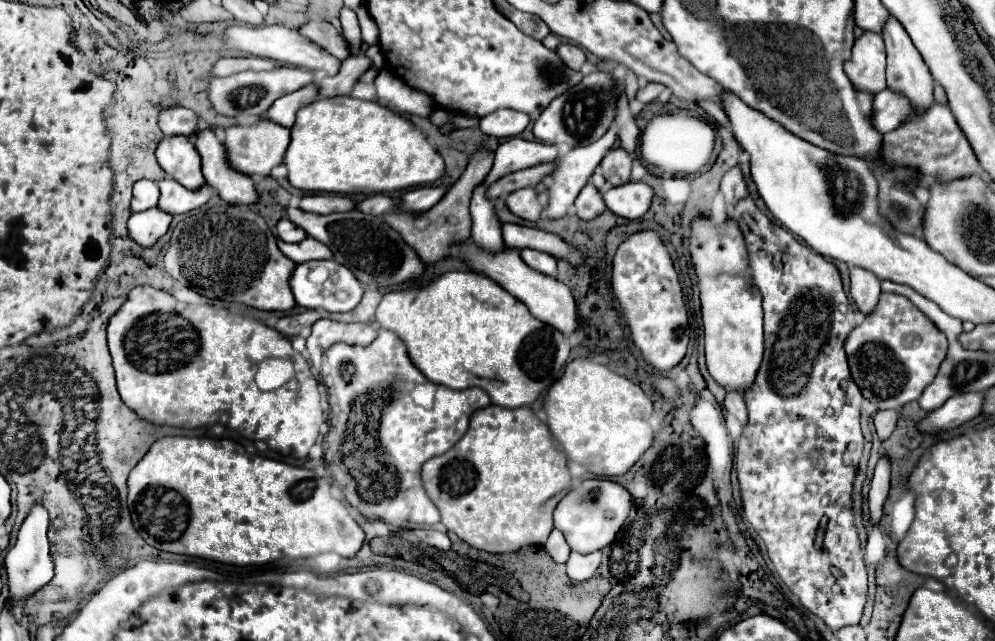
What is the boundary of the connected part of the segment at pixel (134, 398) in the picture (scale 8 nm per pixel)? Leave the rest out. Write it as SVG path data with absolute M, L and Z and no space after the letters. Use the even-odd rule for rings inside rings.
M136 286L128 294L128 300L110 318L108 348L112 354L112 366L116 372L116 384L122 402L150 424L178 426L188 430L222 424L244 434L245 440L266 442L274 452L292 458L308 456L320 434L320 426L324 424L320 392L316 388L318 382L312 376L308 362L292 348L288 338L254 318L218 310L210 304L184 304L174 300L174 296L164 290L152 286ZM272 356L290 356L296 368L296 376L282 388L262 392L254 382L256 364ZM134 362L144 364L144 368L138 368Z

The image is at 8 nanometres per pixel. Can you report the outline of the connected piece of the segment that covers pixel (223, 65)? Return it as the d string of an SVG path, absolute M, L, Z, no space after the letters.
M234 56L234 58L220 58L216 66L212 68L210 76L230 76L238 74L242 70L274 70L280 64L276 60L268 58L256 58L256 56Z

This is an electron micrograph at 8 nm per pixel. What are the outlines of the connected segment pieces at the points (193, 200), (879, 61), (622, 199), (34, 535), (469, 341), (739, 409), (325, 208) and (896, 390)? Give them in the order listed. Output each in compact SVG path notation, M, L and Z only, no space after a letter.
M172 178L158 180L158 188L160 188L158 208L170 212L172 216L200 208L212 196L212 186L208 186L208 184L202 184L198 190L188 190Z
M864 32L852 48L852 58L844 64L850 82L868 94L886 88L886 52L880 34Z
M626 182L622 186L614 186L604 194L604 202L608 210L612 210L616 216L638 220L642 218L652 202L652 188L644 182Z
M34 506L32 512L28 514L28 518L24 520L20 532L18 532L16 544L6 554L4 566L6 566L6 572L8 572L8 586L10 586L10 596L8 598L12 602L12 612L16 616L20 616L20 600L34 596L54 576L46 530L48 530L48 512L44 510L44 506Z
M446 272L430 280L426 286L402 288L384 294L376 310L376 324L396 332L404 340L412 362L428 380L434 380L434 384L454 390L472 386L484 388L490 394L492 404L504 408L530 406L554 384L554 380L562 376L570 354L570 342L562 332L534 318L530 310L510 296L500 284L474 272Z
M726 392L726 400L724 400L724 408L734 414L742 424L746 424L748 414L746 414L746 404L744 398L738 396L738 392Z
M314 194L300 200L300 208L314 214L332 214L332 212L350 212L358 206L354 198L338 194Z
M882 294L878 308L846 338L852 380L862 396L876 404L878 410L898 410L918 400L924 388L934 380L946 350L946 336L908 298L898 294Z

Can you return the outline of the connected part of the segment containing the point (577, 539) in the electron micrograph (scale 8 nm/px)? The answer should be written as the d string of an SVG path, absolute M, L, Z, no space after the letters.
M584 480L576 486L554 510L554 528L558 528L572 550L576 552L594 552L608 546L616 534L620 532L622 524L626 522L632 510L632 496L626 488L610 480Z

